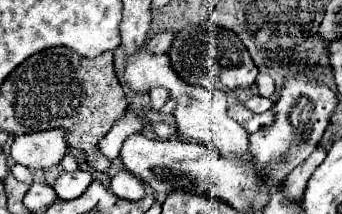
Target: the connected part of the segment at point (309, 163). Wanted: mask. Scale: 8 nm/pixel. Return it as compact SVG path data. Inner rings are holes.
M318 144L316 150L300 166L296 166L296 170L292 170L292 174L288 174L288 178L286 178L288 198L302 198L308 178L324 162L324 158L326 158L326 148L322 144Z

